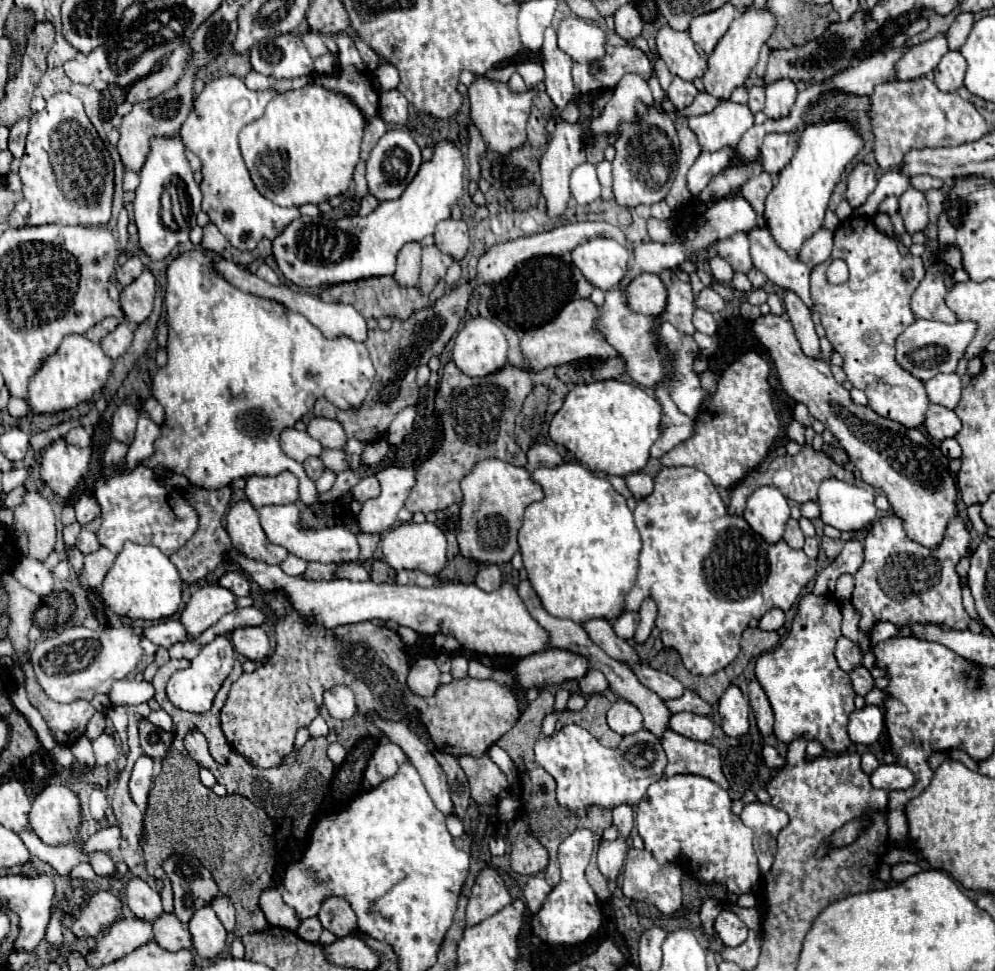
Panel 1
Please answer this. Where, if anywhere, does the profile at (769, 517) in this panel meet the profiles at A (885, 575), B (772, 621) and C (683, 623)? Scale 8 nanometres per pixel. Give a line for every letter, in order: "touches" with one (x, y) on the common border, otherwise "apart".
A: apart
B: apart
C: touches (758, 533)

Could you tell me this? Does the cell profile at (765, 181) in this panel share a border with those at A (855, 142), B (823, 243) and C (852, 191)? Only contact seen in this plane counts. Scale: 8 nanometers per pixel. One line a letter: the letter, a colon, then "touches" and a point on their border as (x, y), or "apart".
A: touches (764, 203)
B: apart
C: apart

